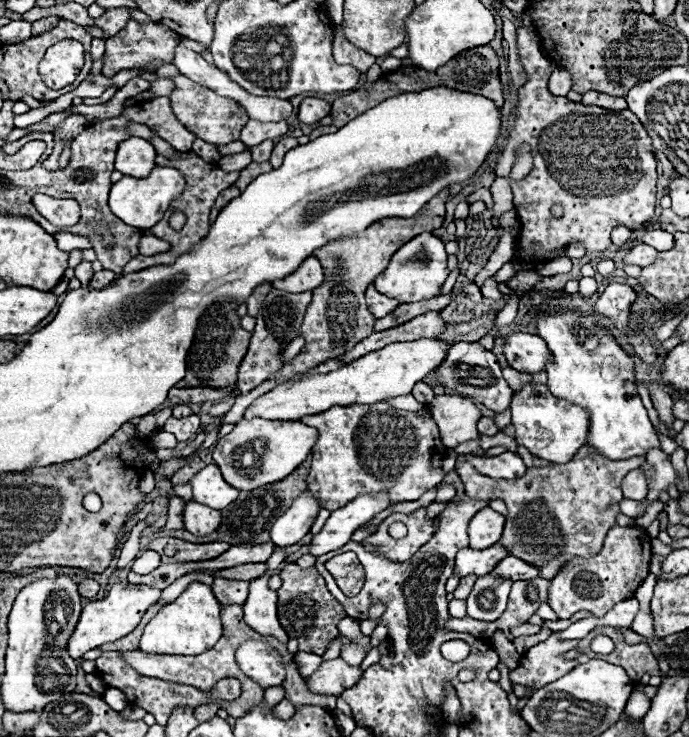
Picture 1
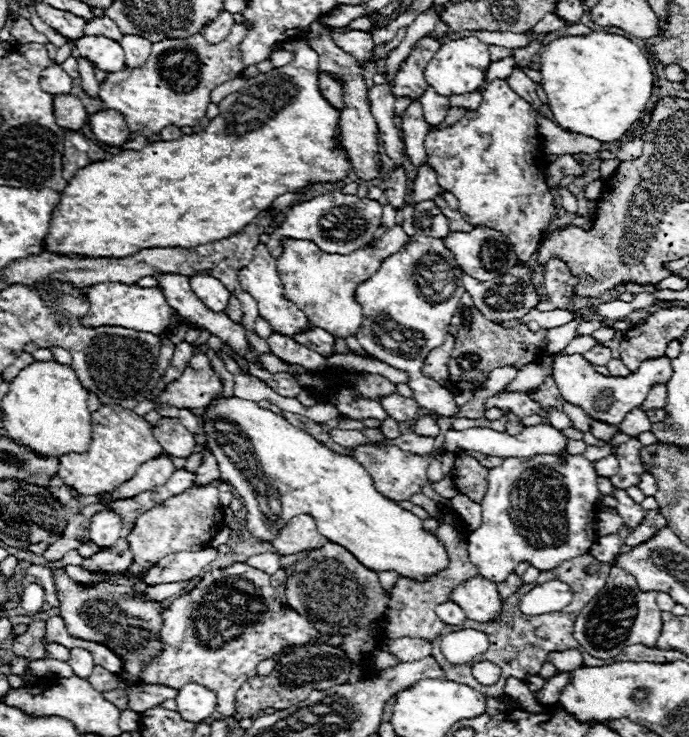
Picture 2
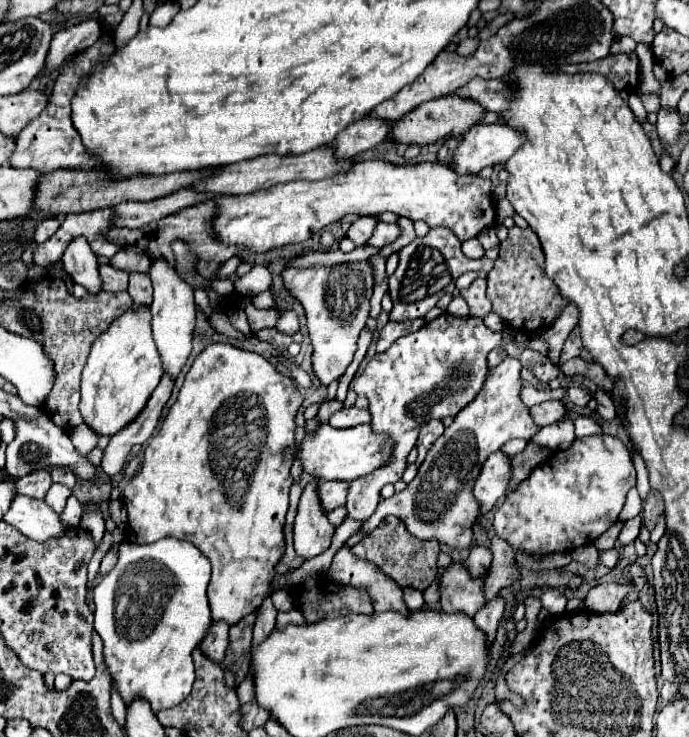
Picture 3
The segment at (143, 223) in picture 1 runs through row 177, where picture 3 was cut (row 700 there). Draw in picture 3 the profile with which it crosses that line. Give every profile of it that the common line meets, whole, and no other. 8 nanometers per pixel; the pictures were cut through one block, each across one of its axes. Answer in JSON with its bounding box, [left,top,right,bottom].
[94,538,212,712]

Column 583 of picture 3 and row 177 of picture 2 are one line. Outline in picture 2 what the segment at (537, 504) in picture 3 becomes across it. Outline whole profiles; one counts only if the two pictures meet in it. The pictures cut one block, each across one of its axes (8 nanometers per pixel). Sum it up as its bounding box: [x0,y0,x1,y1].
[426,80,558,262]

